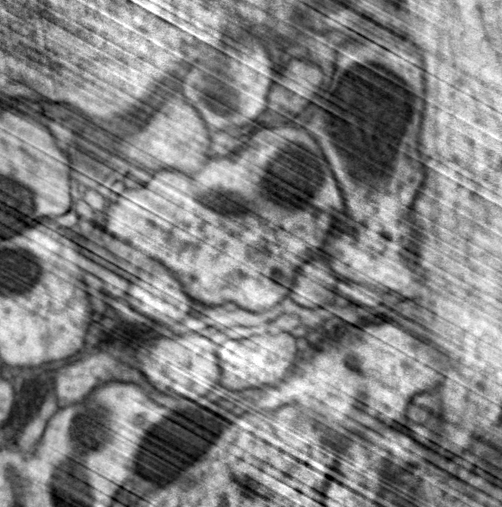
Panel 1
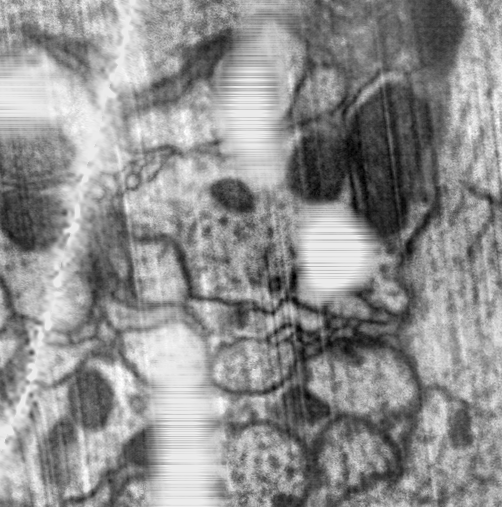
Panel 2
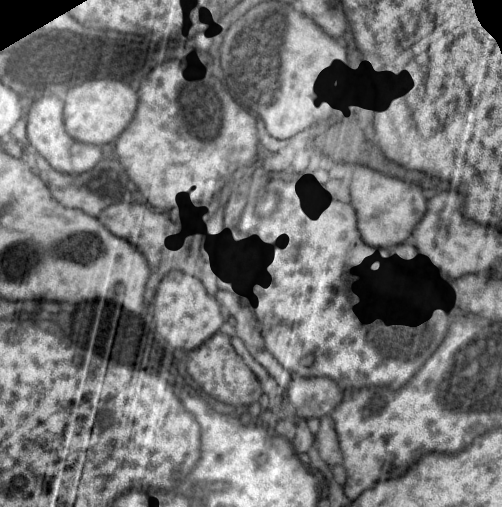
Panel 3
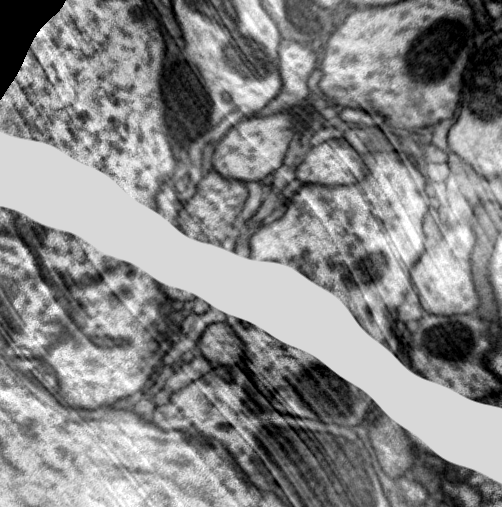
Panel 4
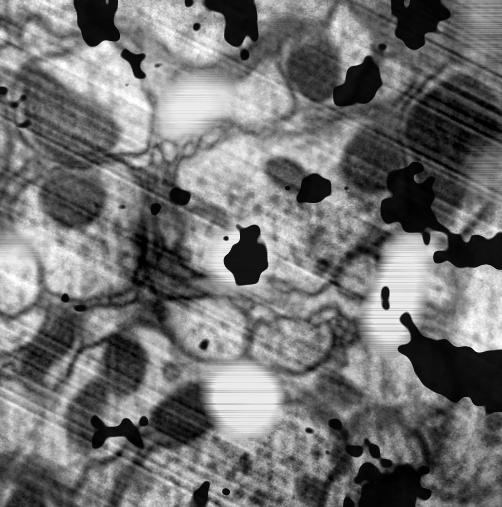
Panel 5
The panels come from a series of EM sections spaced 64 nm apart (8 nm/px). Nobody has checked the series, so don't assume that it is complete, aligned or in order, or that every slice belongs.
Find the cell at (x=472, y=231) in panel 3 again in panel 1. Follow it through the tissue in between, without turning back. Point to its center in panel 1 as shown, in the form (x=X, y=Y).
(x=231, y=95)

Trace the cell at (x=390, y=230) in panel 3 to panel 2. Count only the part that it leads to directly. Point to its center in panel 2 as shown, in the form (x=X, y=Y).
(x=197, y=118)

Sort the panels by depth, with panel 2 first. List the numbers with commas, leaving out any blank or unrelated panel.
2, 5, 4, 1, 3

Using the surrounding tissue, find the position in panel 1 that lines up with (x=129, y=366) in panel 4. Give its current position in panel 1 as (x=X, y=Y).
(x=371, y=347)

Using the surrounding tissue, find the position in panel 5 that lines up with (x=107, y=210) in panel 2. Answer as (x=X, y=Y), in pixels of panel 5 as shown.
(x=163, y=176)

